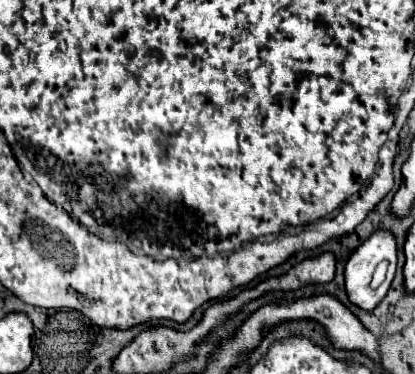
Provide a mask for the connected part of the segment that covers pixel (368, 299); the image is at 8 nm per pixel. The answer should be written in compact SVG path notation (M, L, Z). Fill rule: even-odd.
M378 230L374 232L352 256L350 260L346 262L346 270L344 270L344 284L346 284L346 294L348 294L348 300L362 308L362 310L374 310L380 300L386 296L388 288L390 288L390 282L394 278L394 272L396 272L396 242L394 242L394 236L386 230ZM382 260L388 260L388 270L386 270L386 280L380 284L380 288L372 290L370 288L370 280L372 280L372 274L374 274L374 268L378 266L378 262Z

